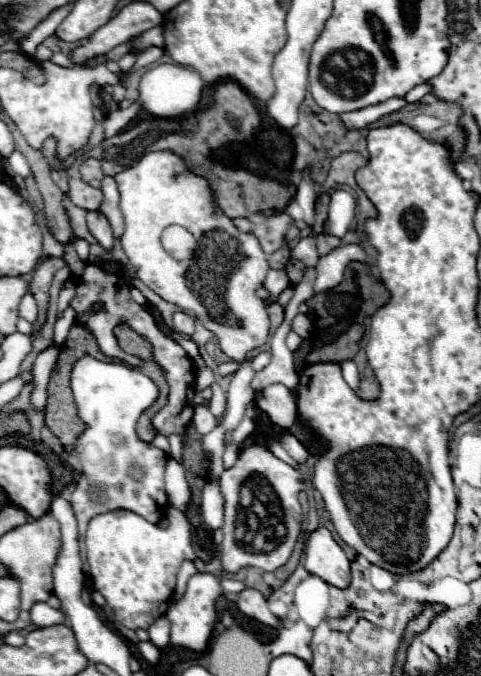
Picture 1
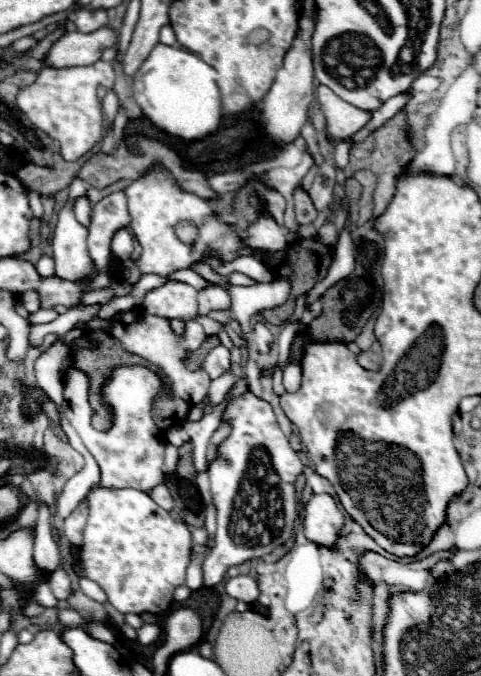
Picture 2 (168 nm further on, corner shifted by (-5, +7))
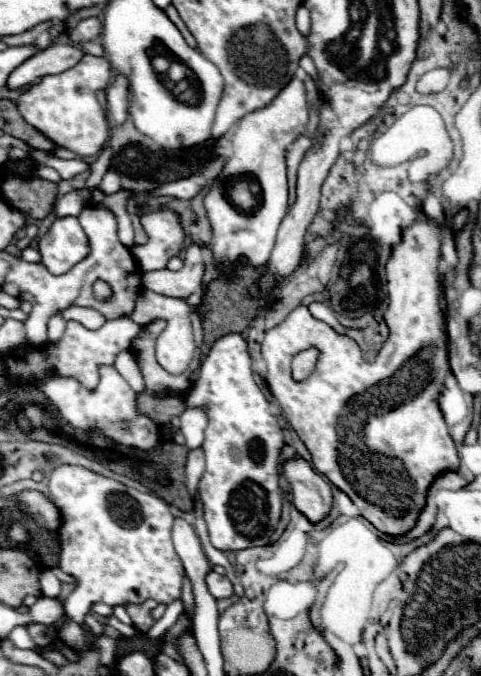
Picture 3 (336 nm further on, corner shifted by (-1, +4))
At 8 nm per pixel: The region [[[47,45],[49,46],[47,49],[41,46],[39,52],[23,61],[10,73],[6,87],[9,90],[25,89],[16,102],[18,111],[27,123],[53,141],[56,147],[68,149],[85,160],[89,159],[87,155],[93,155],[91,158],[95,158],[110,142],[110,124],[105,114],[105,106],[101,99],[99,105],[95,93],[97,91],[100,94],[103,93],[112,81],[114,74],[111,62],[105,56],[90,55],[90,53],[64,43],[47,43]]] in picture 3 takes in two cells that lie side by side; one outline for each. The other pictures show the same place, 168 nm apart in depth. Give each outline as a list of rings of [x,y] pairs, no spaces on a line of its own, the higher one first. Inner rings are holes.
[[[47,43],[47,45],[49,46],[47,49],[41,46],[39,52],[23,61],[10,73],[6,82],[9,90],[26,89],[45,75],[59,74],[74,67],[84,55],[83,50],[64,43]]]
[[[84,52],[77,65],[55,75],[45,75],[36,84],[25,89],[16,105],[23,119],[57,147],[70,150],[87,160],[95,158],[110,142],[110,124],[105,106],[95,93],[103,93],[113,79],[111,62],[105,56]]]

